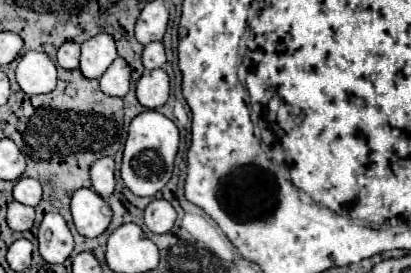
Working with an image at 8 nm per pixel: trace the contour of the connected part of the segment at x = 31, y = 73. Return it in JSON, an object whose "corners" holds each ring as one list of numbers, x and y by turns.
{"corners":[[26,52,16,68,16,80,26,94,48,94,56,88,56,66,44,52]]}

